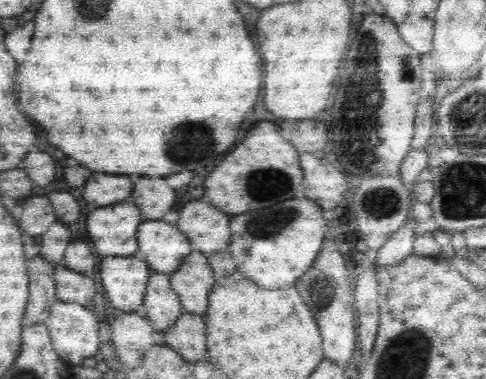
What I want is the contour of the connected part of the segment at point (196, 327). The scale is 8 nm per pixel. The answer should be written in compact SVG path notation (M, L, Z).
M184 311L165 333L165 345L177 350L183 359L197 363L205 357L206 321L202 316Z

